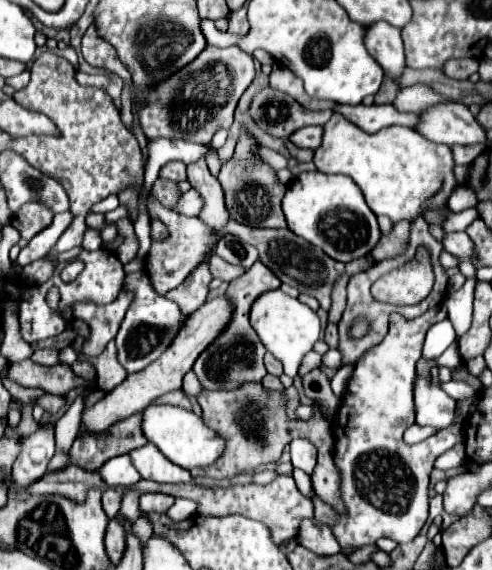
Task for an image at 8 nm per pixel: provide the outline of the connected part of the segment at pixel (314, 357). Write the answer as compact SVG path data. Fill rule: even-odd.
M309 351L303 361L301 361L301 375L305 375L309 369L315 369L315 367L321 367L321 355L315 353L315 351Z

